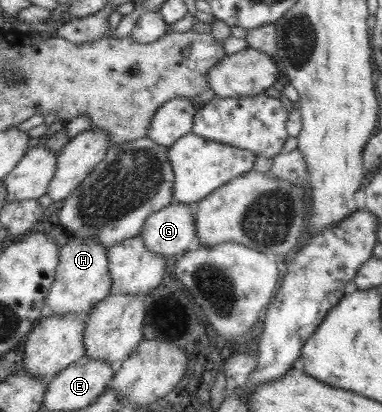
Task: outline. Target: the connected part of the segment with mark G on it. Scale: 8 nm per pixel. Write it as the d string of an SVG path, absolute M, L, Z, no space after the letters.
M174 200L171 205L151 214L151 217L147 219L147 223L143 227L140 237L143 238L143 243L152 252L163 256L165 259L168 256L178 258L188 251L193 251L198 246L198 238L194 226L194 214L194 210L187 204Z

